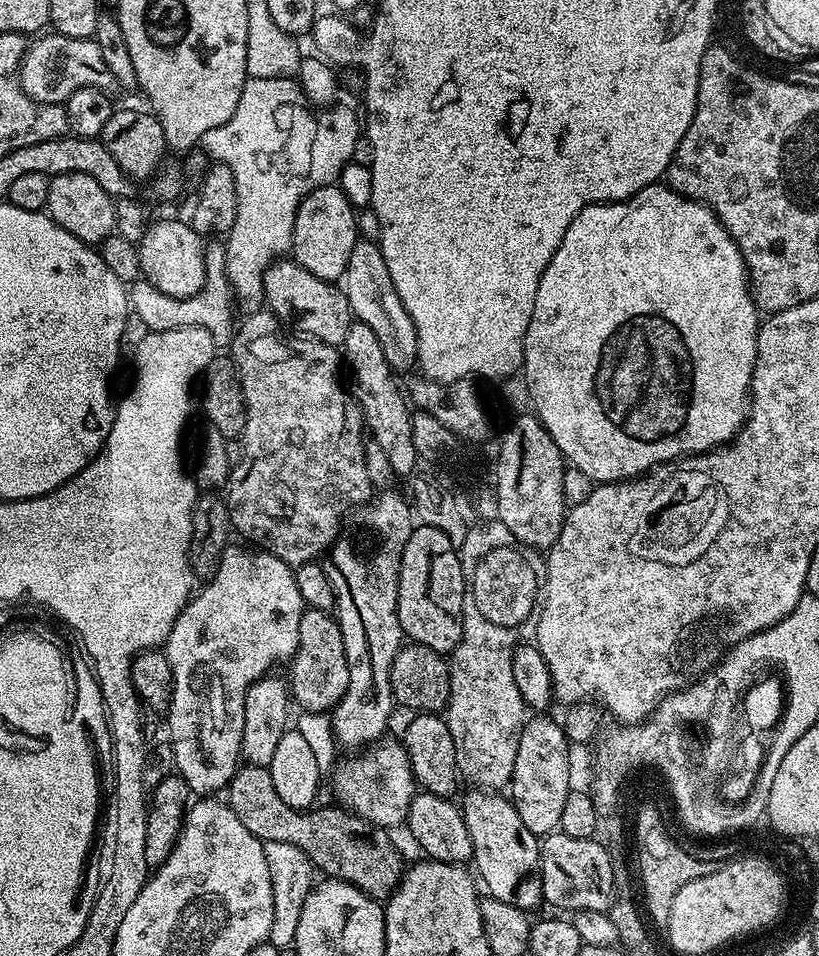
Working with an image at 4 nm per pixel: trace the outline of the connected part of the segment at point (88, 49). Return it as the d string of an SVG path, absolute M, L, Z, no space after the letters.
M59 34L51 35L36 38L41 40L33 39L28 45L28 51L24 53L24 59L20 61L20 88L27 96L34 98L34 102L63 105L70 94L83 88L108 90L113 87L110 69L106 66L102 50L98 50L95 39L75 40Z

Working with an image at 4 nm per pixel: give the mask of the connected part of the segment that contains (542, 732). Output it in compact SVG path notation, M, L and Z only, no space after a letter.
M540 714L525 723L508 792L522 822L537 836L549 835L561 822L563 803L572 791L570 751L570 743L559 721Z

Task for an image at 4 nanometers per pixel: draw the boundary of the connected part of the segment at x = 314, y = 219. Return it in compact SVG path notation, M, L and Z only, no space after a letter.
M336 184L315 188L298 206L298 214L294 218L291 259L316 278L331 282L339 281L344 275L350 252L358 239L357 215L357 209Z

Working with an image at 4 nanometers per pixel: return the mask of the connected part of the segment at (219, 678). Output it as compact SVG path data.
M229 546L224 549L224 553L221 554L218 562L218 570L212 575L211 580L201 587L204 589L200 593L197 591L185 604L166 641L166 655L172 667L172 701L168 707L166 719L168 719L168 732L172 735L172 756L176 759L175 771L186 782L189 793L195 794L197 792L195 795L200 798L219 793L216 792L219 788L220 791L227 789L228 783L232 781L232 775L236 773L238 761L240 760L240 739L242 738L242 726L244 725L244 695L248 693L248 688L254 681L261 680L263 676L269 675L275 669L272 667L279 660L291 661L300 641L298 638L298 622L301 621L301 616L306 607L302 594L298 590L293 565L282 562L269 552L244 548Z

